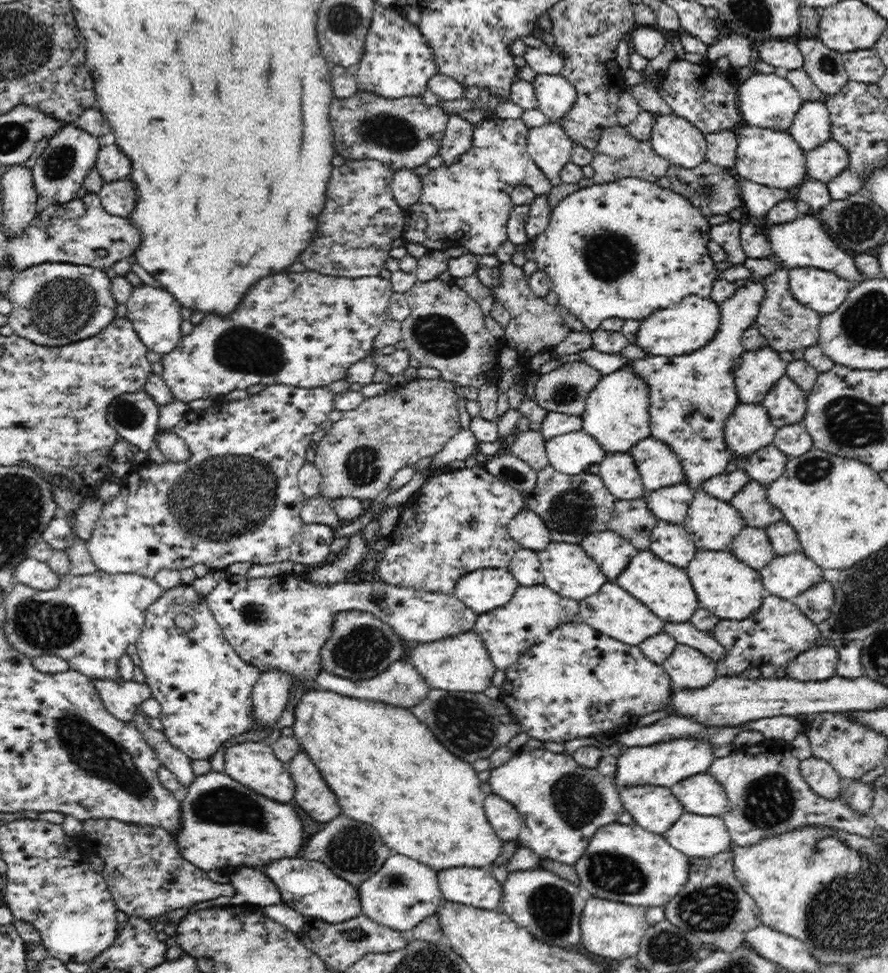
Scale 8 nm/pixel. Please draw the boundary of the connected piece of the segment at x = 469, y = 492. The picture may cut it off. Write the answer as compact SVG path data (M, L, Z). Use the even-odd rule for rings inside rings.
M482 464L455 468L427 479L402 505L398 524L386 537L387 546L382 559L376 563L378 576L392 587L450 595L465 574L478 569L508 569L514 553L521 548L511 537L508 525L510 519L525 508L524 494L488 473Z

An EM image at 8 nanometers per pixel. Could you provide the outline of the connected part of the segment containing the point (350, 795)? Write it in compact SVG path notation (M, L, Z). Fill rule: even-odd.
M310 691L295 707L293 736L318 766L322 778L338 796L344 814L374 826L384 844L438 872L454 867L492 867L502 852L502 840L487 819L481 780L472 764L450 754L410 709L349 698L332 691Z

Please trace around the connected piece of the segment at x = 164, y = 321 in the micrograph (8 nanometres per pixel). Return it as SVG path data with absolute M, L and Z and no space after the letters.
M141 282L140 286L133 287L132 295L125 305L127 309L125 317L132 323L134 331L146 347L164 355L178 346L183 337L180 335L183 307L166 290Z

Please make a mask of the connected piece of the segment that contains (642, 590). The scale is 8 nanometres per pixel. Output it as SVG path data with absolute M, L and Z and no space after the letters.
M648 548L638 551L614 580L616 584L646 605L658 618L668 622L688 622L696 612L698 598L684 568L670 566Z

